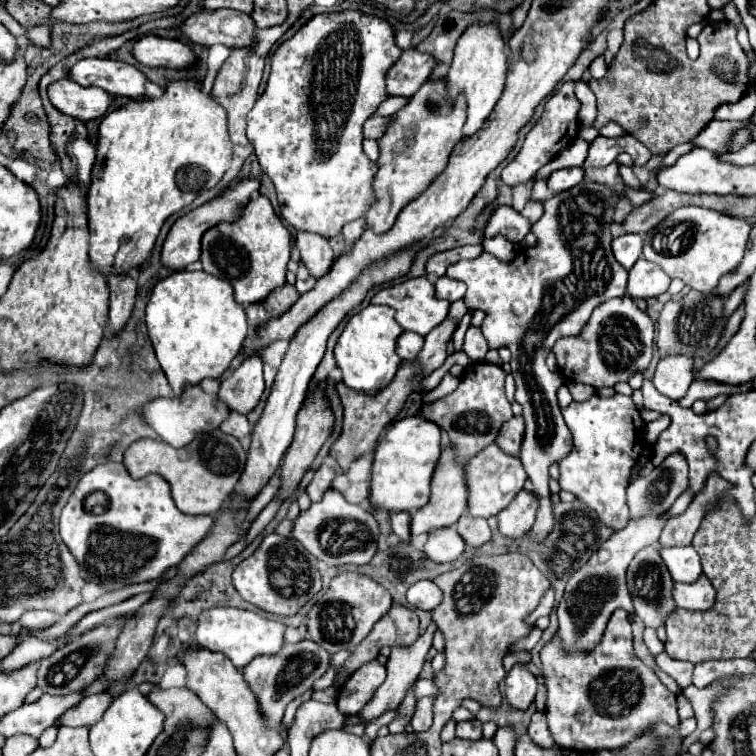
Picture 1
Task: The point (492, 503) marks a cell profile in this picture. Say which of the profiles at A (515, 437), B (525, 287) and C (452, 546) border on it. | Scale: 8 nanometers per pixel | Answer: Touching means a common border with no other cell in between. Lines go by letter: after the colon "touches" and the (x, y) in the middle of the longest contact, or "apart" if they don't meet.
A: touches (504, 450)
B: touches (523, 466)
C: apart

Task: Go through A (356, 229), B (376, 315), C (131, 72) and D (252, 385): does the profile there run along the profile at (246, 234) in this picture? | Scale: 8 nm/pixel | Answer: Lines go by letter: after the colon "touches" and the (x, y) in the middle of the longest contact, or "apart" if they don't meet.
A: apart
B: apart
C: apart
D: apart

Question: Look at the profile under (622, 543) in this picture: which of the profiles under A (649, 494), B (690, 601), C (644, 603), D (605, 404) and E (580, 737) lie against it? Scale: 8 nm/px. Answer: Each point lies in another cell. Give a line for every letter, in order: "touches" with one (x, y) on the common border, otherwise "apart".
A: touches (649, 513)
B: apart
C: touches (626, 575)
D: touches (623, 527)
E: touches (601, 637)

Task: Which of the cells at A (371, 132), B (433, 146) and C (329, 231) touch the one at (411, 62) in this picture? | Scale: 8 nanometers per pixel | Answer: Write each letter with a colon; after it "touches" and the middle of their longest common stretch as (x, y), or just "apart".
A: apart
B: touches (418, 88)
C: touches (387, 71)

